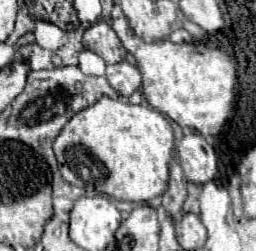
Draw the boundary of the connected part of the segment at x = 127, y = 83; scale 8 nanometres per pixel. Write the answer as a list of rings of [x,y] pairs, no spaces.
[[[120,61],[116,65],[108,65],[106,79],[116,89],[116,93],[122,99],[125,98],[128,103],[132,103],[132,105],[147,105],[146,98],[142,93],[142,85],[140,86],[142,75],[140,75],[136,65],[132,65],[128,61]]]

